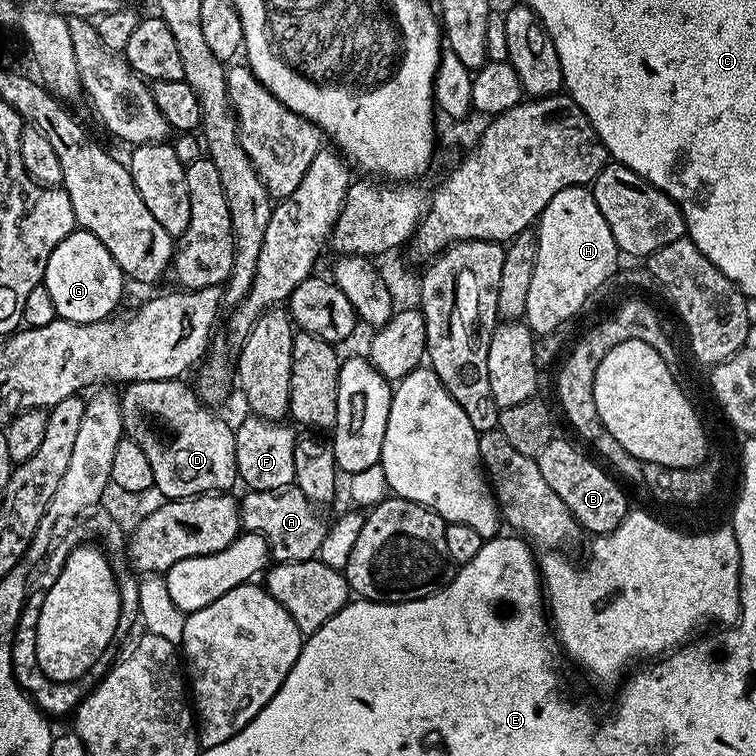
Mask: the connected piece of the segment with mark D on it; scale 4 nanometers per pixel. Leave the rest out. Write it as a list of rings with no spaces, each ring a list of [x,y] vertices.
[[[183,379],[174,380],[151,380],[150,382],[138,382],[133,380],[123,385],[124,392],[119,393],[120,413],[122,414],[122,426],[124,427],[125,437],[134,442],[138,442],[138,446],[142,446],[142,450],[146,453],[146,458],[150,461],[150,470],[154,470],[154,488],[157,493],[161,492],[161,497],[168,500],[185,500],[191,496],[207,496],[209,494],[224,494],[229,491],[228,488],[233,483],[237,483],[236,474],[236,434],[233,425],[227,424],[220,416],[215,416],[211,407],[205,406],[199,395],[191,387],[184,385]]]

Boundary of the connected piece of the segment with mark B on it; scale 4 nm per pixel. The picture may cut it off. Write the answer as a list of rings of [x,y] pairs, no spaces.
[[[552,439],[534,459],[538,462],[538,470],[542,470],[542,478],[546,478],[546,483],[550,485],[550,490],[554,490],[554,494],[566,502],[566,510],[574,514],[585,533],[592,532],[593,537],[606,536],[627,518],[630,511],[627,494],[570,441]]]

